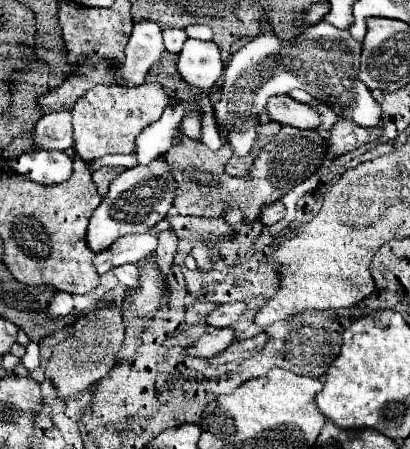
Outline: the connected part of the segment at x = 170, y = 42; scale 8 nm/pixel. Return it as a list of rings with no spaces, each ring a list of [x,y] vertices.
[[[168,28],[164,30],[164,46],[168,52],[172,54],[178,54],[182,50],[182,44],[186,42],[186,32],[184,30],[178,30],[178,28]]]

